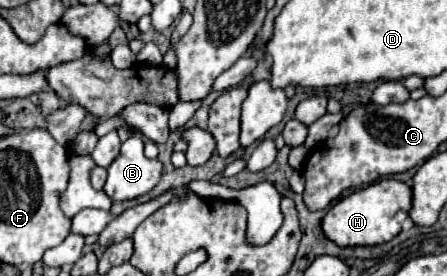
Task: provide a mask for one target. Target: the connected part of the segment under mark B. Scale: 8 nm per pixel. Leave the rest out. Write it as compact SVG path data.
M132 135L122 143L120 155L108 167L104 193L112 201L130 201L152 191L162 175L162 163L144 155L144 143Z

